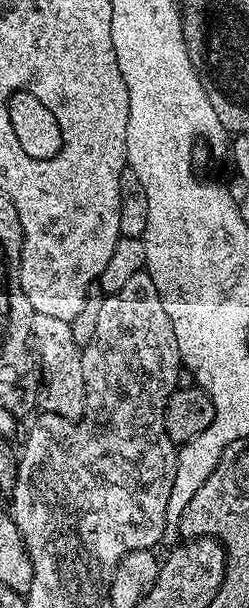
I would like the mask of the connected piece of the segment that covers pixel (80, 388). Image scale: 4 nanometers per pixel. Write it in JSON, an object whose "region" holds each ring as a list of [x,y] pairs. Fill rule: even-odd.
{"region":[[[32,316],[31,345],[40,361],[39,377],[42,379],[42,406],[47,413],[63,418],[79,419],[84,412],[84,381],[82,380],[81,343],[76,343],[73,323],[57,320],[54,316]]]}

